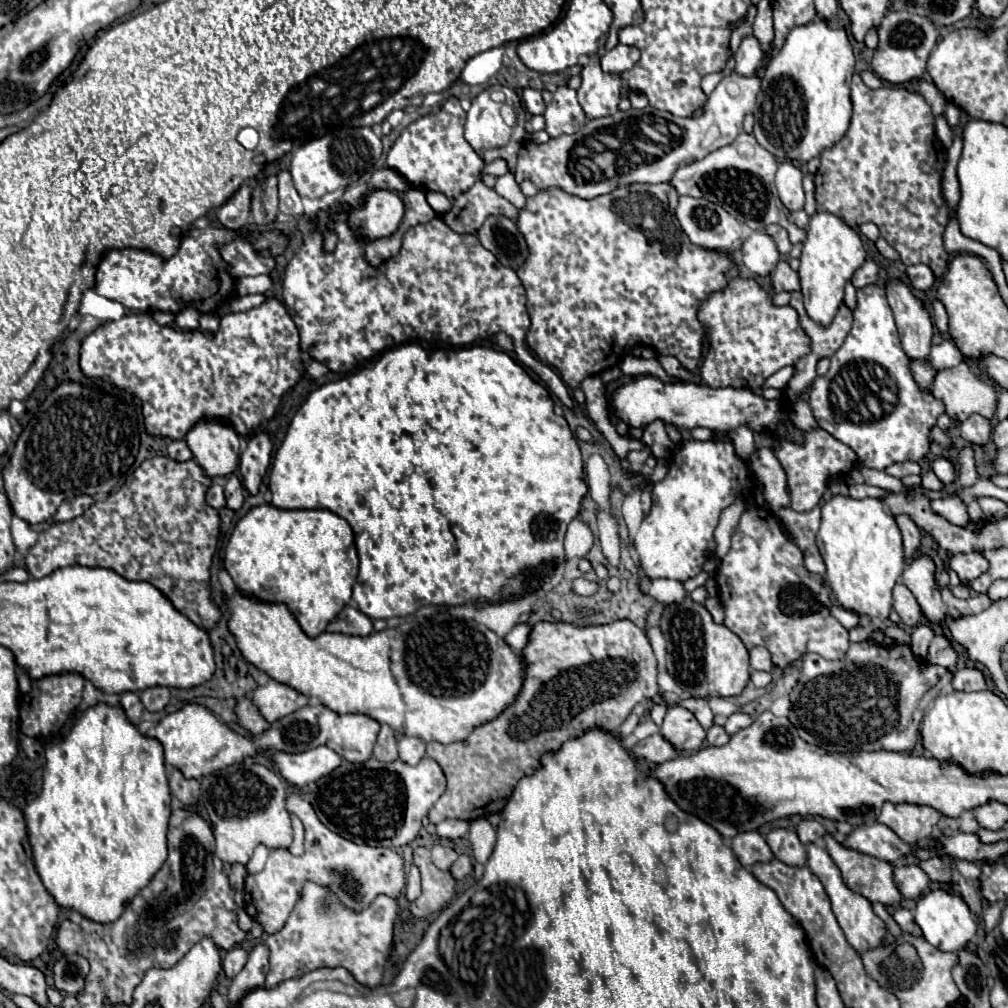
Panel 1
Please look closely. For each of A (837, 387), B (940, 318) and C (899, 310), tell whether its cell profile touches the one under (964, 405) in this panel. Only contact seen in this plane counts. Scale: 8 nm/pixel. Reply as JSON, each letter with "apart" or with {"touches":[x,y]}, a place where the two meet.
{"A":{"touches":[939,399]},"B":"apart","C":{"touches":[933,380]}}

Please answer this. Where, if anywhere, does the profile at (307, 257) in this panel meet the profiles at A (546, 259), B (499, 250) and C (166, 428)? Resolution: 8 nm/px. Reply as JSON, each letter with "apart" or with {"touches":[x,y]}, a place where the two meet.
{"A":{"touches":[527,332]},"B":{"touches":[493,254]},"C":{"touches":[293,323]}}

